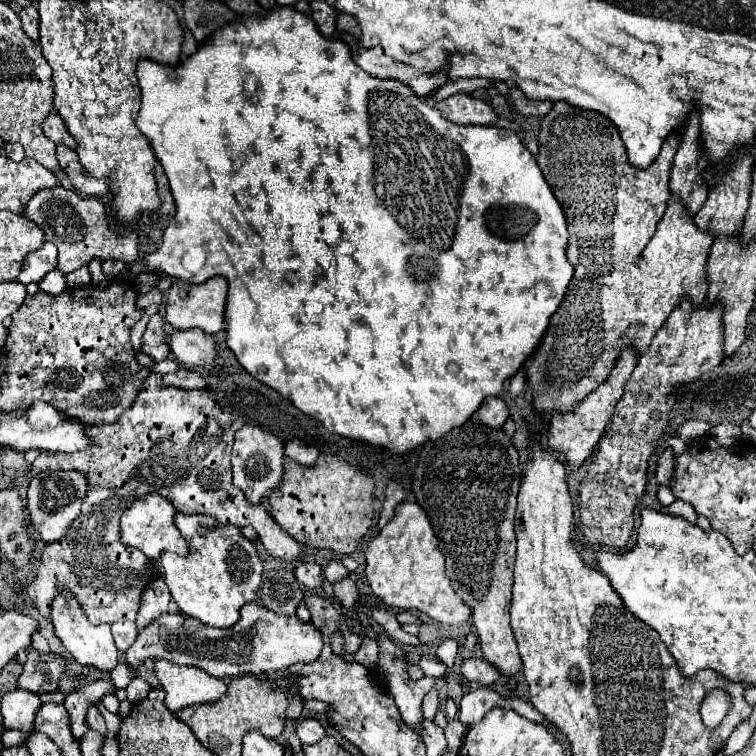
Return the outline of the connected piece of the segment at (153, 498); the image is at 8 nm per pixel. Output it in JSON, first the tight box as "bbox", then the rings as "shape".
{"bbox":[121,493,189,561],"shape":[[[157,493],[139,497],[121,517],[121,539],[127,545],[143,551],[153,561],[157,561],[165,551],[173,551],[177,555],[189,555],[189,543],[177,529],[175,515],[177,515],[177,509],[165,497]]]}

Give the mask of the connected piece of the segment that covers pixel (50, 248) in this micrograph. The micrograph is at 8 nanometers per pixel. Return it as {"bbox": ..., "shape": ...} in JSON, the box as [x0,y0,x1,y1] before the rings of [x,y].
{"bbox":[17,241,57,285],"shape":[[[45,241],[37,251],[31,251],[23,259],[23,265],[21,265],[17,279],[25,285],[31,281],[39,283],[43,279],[43,275],[47,271],[51,271],[53,267],[57,267],[57,247],[49,241]]]}

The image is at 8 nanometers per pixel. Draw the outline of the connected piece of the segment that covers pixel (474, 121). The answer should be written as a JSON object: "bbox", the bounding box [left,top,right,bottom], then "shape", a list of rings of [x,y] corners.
{"bbox":[435,93,499,125],"shape":[[[455,93],[449,99],[437,101],[435,107],[445,119],[459,125],[495,125],[499,121],[499,115],[489,103],[475,99],[469,93]]]}

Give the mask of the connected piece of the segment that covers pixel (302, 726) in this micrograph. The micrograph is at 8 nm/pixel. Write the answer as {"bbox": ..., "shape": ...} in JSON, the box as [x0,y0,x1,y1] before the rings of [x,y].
{"bbox":[297,717,325,745],"shape":[[[307,717],[297,725],[297,737],[301,739],[301,743],[313,745],[317,741],[321,741],[325,737],[325,727],[319,719],[315,717]]]}

